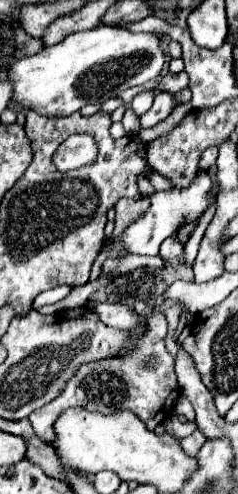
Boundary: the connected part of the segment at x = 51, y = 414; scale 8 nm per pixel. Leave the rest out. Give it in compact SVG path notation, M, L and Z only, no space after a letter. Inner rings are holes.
M152 313L146 319L146 331L138 337L136 345L130 351L126 351L124 355L114 357L114 359L102 359L102 361L82 365L76 371L76 375L68 381L68 385L60 397L56 397L46 407L36 409L30 415L30 423L36 431L36 435L42 441L54 443L52 425L60 417L60 413L68 407L86 407L88 411L98 411L102 415L130 409L142 419L142 423L148 429L154 429L158 423L168 419L174 411L180 391L178 391L178 383L176 383L176 375L174 375L174 357L168 353L166 343L164 343L166 333L168 333L166 317L162 313ZM150 357L158 359L158 363L154 367L146 365L146 361Z

